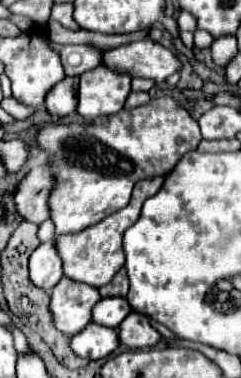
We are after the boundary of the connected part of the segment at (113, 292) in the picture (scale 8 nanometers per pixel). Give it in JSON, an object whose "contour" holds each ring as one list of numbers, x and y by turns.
{"contour":[[120,269,120,271,116,273,116,277,114,277,108,285,100,287,98,291,100,291,102,297,126,297,128,285,130,285,130,283,128,283,128,275,126,275,124,269]]}

